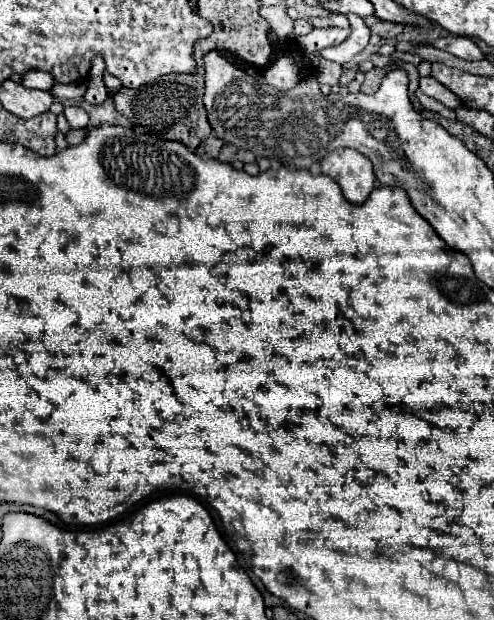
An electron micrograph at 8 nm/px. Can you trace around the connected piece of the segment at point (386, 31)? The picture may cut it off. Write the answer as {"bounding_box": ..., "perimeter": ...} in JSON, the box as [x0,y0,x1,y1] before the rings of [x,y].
{"bounding_box":[364,16,404,40],"perimeter":[[[368,16],[368,18],[364,18],[364,22],[366,22],[366,26],[372,30],[372,34],[378,34],[378,36],[384,38],[384,40],[392,40],[392,38],[396,38],[396,36],[404,30],[402,24],[386,22],[386,20],[380,20],[380,18],[376,18],[376,16]]]}

